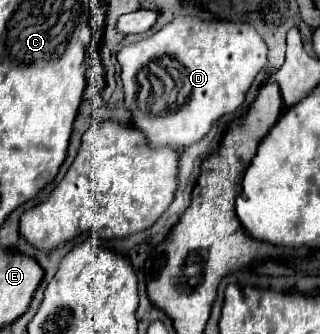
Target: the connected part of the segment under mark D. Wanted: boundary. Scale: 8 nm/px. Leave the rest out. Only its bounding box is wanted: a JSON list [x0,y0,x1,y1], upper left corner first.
[117,16,267,150]

